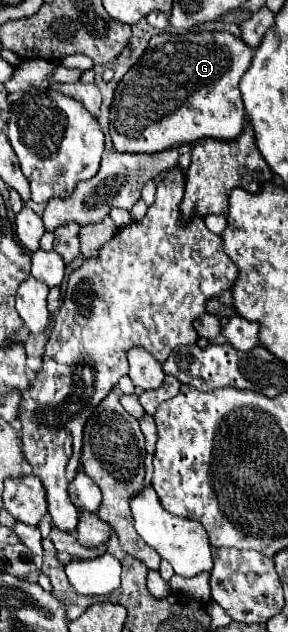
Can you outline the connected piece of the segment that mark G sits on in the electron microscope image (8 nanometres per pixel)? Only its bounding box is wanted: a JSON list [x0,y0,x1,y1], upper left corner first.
[109,30,253,152]

